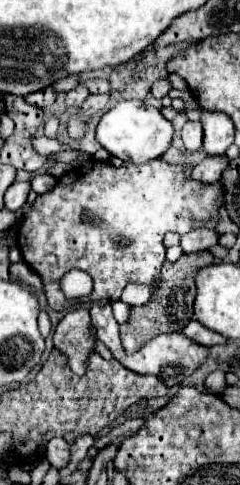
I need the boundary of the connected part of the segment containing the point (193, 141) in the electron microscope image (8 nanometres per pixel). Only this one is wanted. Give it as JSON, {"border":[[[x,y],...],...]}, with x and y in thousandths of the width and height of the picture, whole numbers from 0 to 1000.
{"border":[[[779,249],[763,270],[754,270],[754,287],[771,295],[771,307],[788,315],[804,311],[829,311],[838,307],[838,291],[846,291],[846,266],[838,266],[838,254],[804,254],[804,249]]]}

